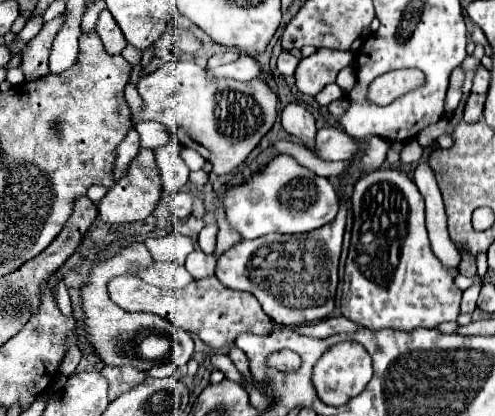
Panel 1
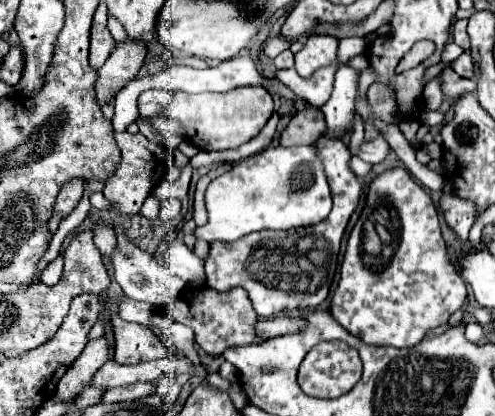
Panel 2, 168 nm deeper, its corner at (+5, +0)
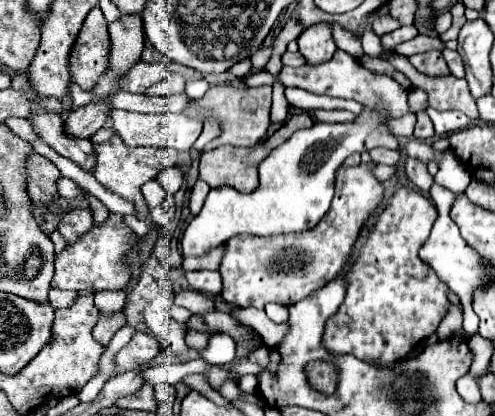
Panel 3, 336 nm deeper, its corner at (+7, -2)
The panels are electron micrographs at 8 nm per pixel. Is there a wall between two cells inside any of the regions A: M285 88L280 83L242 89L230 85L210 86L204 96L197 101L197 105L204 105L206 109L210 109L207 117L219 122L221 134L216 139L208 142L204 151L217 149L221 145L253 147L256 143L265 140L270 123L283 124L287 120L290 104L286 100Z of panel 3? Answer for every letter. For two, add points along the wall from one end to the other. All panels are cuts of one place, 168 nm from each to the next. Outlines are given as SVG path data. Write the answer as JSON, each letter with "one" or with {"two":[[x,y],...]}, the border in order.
{"A":{"two":[[272,85],[269,106],[269,120],[271,122]]}}

